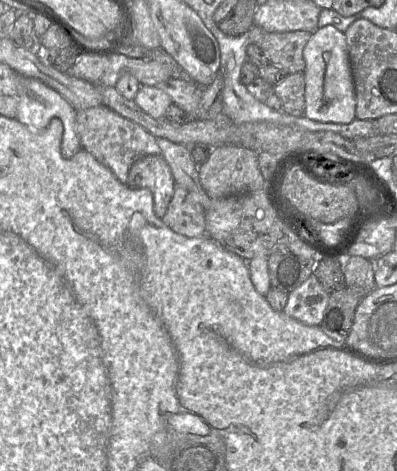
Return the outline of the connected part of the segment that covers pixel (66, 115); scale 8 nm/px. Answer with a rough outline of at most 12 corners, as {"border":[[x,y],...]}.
{"border":[[26,78],[18,94],[17,120],[41,131],[63,123],[61,151],[81,149],[77,110],[57,91]]}

